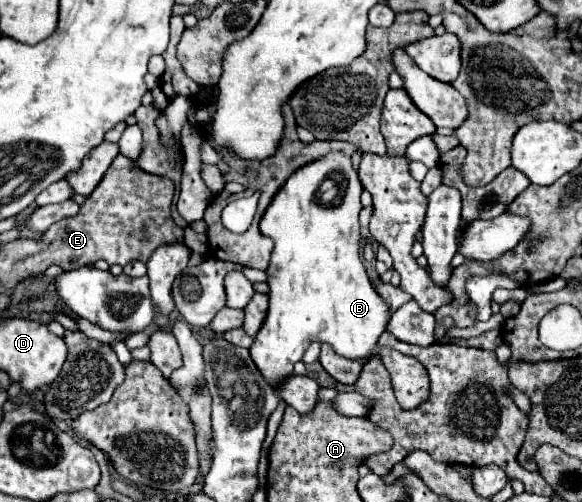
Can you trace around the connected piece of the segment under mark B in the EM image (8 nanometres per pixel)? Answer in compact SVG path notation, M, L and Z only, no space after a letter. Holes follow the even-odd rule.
M331 152L299 168L275 194L261 218L261 232L273 238L275 250L267 268L271 288L269 312L249 352L263 378L275 390L285 378L293 376L295 362L303 358L311 342L331 340L339 356L357 360L373 350L387 328L391 308L377 296L359 254L361 192L363 188L357 170L351 168L351 158ZM335 170L347 178L347 188L337 206L323 206L317 200L317 192L321 182Z

